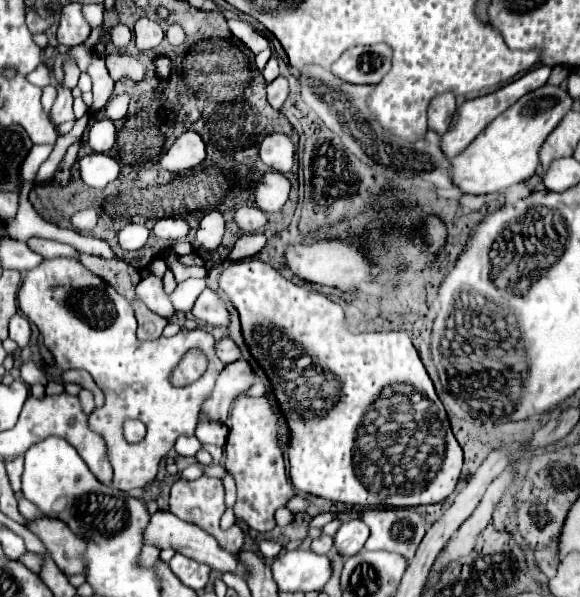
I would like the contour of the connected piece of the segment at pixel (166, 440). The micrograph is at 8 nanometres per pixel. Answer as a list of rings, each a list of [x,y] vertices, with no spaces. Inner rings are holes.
[[[72,257],[44,259],[36,269],[30,269],[18,291],[18,305],[38,327],[44,345],[56,359],[56,369],[50,369],[50,373],[86,369],[104,391],[106,405],[92,411],[90,427],[100,433],[108,445],[108,457],[114,467],[112,485],[122,491],[132,491],[150,483],[162,459],[174,447],[174,441],[180,435],[194,435],[200,405],[224,367],[214,355],[214,337],[204,329],[184,329],[174,337],[138,341],[138,324],[130,301]],[[190,349],[200,349],[208,357],[208,369],[192,385],[174,387],[170,383],[172,371]],[[124,419],[140,419],[148,427],[144,441],[138,445],[126,443],[122,437]]]

